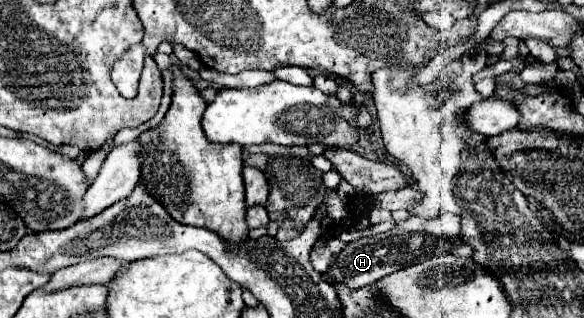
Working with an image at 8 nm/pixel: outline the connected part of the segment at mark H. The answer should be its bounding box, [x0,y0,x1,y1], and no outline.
[328,213,462,289]

